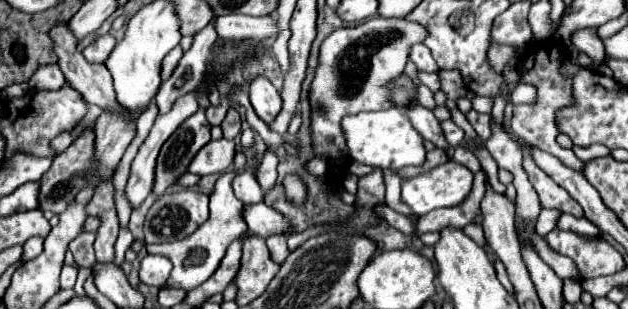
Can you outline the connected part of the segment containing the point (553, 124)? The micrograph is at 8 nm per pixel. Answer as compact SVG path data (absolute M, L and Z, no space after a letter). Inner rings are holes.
M535 40L537 44L531 46L527 50L527 56L521 58L521 82L533 84L537 86L537 104L535 106L513 106L513 118L511 118L511 130L517 138L523 138L527 144L553 154L555 158L559 158L563 164L567 164L569 168L575 168L575 172L583 174L583 162L575 156L573 150L565 150L557 144L557 136L559 126L555 120L555 112L559 108L567 108L567 104L571 104L573 100L573 92L571 92L571 84L573 84L573 76L565 76L561 72L563 62L567 60L567 50L563 44L559 44L557 40Z

